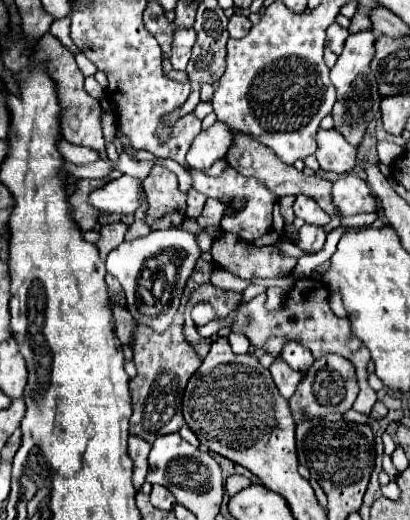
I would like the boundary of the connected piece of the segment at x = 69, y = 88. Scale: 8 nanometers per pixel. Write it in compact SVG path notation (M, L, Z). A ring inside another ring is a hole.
M44 34L36 46L36 60L50 60L48 62L48 72L58 84L58 98L62 106L62 138L68 140L70 144L78 146L88 146L98 150L100 154L106 152L104 146L104 136L100 128L100 102L94 100L86 90L84 90L84 76L76 66L74 52L68 50L66 46L60 44L60 40L52 34Z

